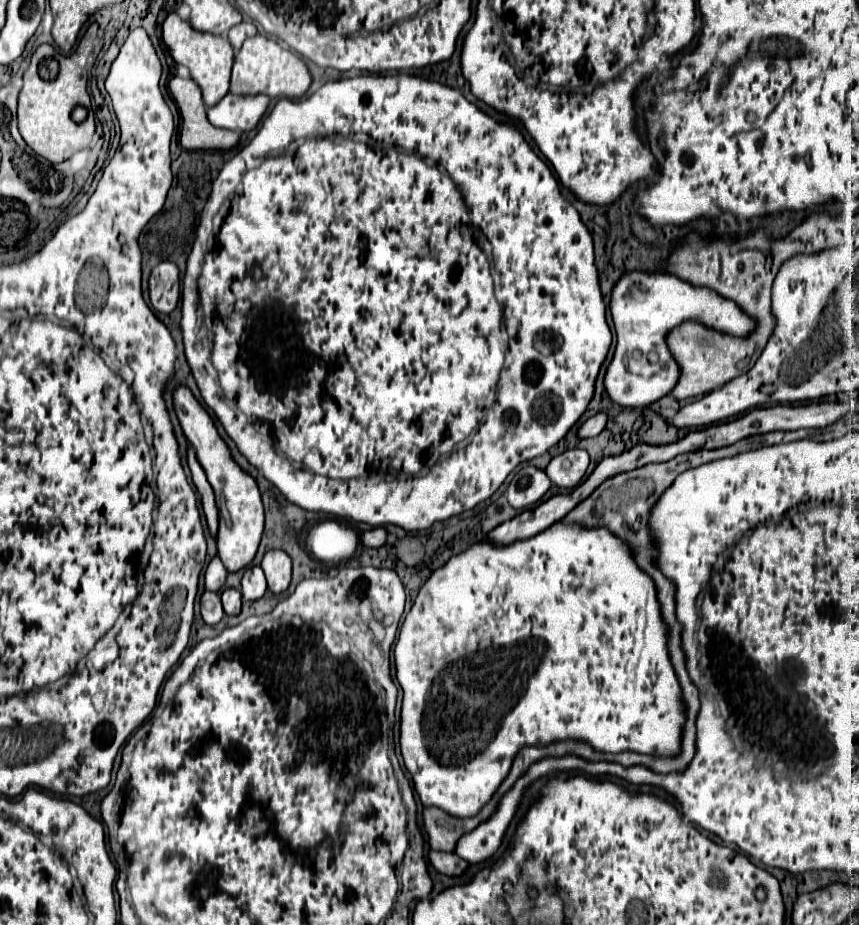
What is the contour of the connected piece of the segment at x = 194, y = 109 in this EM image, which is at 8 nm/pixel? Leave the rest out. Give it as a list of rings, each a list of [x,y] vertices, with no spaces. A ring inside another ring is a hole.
[[[174,76],[168,84],[170,94],[182,116],[180,146],[184,150],[230,150],[238,144],[240,134],[234,130],[220,130],[206,118],[202,92],[194,80]]]

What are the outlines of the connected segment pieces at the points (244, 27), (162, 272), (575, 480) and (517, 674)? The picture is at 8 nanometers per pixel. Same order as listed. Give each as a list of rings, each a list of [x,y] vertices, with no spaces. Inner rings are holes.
[[[240,22],[240,24],[236,24],[234,28],[230,28],[228,40],[230,40],[234,52],[238,52],[240,46],[242,46],[242,42],[244,42],[246,38],[250,38],[250,36],[256,36],[256,26],[254,26],[252,22]]]
[[[160,262],[148,278],[150,306],[156,312],[172,312],[180,300],[180,278],[174,262]]]
[[[574,448],[566,450],[560,456],[554,456],[546,466],[546,474],[552,480],[552,484],[560,488],[576,488],[582,482],[588,464],[588,452],[584,452],[582,448]]]
[[[552,524],[544,532],[518,540],[510,546],[480,540],[468,546],[464,552],[452,556],[442,568],[438,568],[420,588],[412,610],[404,618],[400,636],[394,648],[396,678],[404,690],[402,702],[402,728],[400,746],[408,772],[412,774],[414,788],[424,806],[436,806],[450,816],[470,818],[476,816],[500,788],[510,772],[514,758],[524,746],[548,746],[560,740],[580,740],[594,746],[596,752],[638,752],[650,756],[678,756],[682,750],[682,732],[686,724],[686,706],[682,688],[676,678],[674,666],[668,654],[668,626],[660,614],[660,602],[656,600],[654,580],[640,570],[634,560],[632,548],[626,540],[616,538],[604,526],[584,528],[580,524]]]

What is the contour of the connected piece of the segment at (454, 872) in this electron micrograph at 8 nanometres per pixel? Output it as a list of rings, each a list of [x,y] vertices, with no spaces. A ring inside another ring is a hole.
[[[430,850],[430,862],[438,872],[442,872],[446,876],[460,876],[468,868],[468,862],[462,860],[460,856],[436,852],[436,850]]]

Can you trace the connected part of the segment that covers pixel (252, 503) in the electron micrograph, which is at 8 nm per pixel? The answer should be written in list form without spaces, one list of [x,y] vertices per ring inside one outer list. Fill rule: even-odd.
[[[186,386],[174,388],[174,412],[180,420],[180,426],[184,430],[184,436],[194,446],[198,462],[202,464],[210,486],[214,488],[216,502],[220,508],[220,530],[218,530],[218,556],[224,562],[228,572],[238,572],[244,566],[248,566],[254,560],[254,554],[260,544],[260,536],[264,530],[264,508],[260,500],[260,490],[252,476],[248,476],[230,456],[228,446],[220,438],[212,418],[208,412],[200,406],[200,402],[192,396],[192,392]],[[226,498],[226,510],[228,510],[228,522],[224,522],[224,510],[222,502]]]

